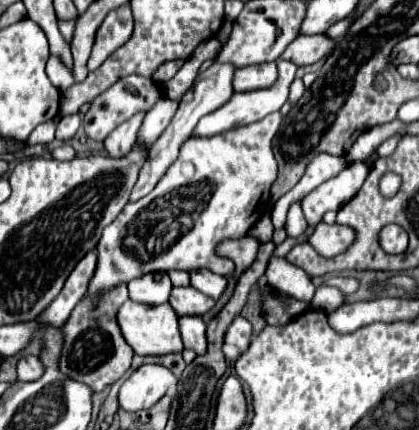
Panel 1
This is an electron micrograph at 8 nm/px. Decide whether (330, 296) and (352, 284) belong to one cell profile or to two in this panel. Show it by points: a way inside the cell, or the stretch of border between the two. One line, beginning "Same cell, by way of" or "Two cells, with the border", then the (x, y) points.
Two cells, with the border (324, 284), (332, 287), (337, 287), (345, 296)

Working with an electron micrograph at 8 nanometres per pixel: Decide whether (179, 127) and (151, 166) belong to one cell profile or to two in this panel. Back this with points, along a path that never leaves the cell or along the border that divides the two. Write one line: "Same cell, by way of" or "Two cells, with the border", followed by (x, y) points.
Same cell, by way of (172, 150)

